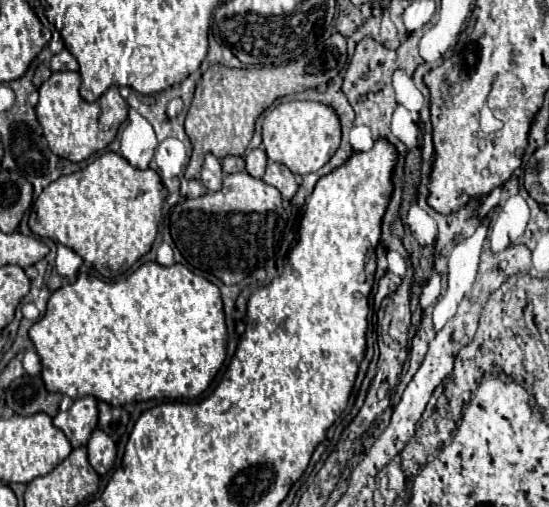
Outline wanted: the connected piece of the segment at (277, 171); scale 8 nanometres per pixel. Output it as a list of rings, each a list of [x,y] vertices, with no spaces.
[[[270,161],[268,167],[266,167],[266,173],[262,177],[264,183],[276,187],[284,199],[292,199],[296,189],[298,189],[298,183],[296,183],[296,175],[282,163],[274,163]]]

